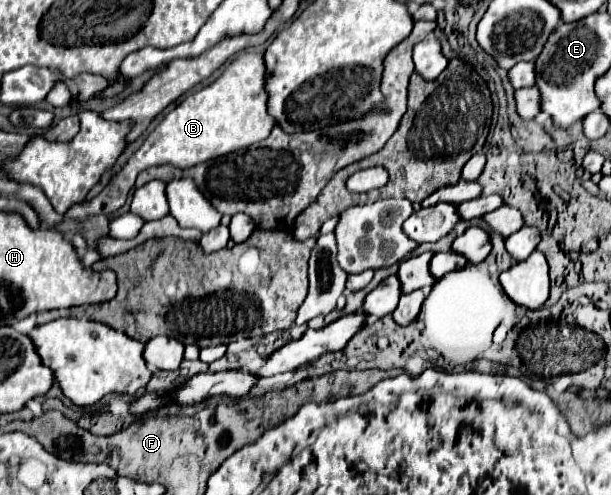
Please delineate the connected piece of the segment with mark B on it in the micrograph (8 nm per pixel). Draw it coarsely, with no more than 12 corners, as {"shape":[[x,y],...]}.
{"shape":[[263,54],[189,94],[123,170],[67,216],[109,215],[135,176],[191,168],[265,140]]}

